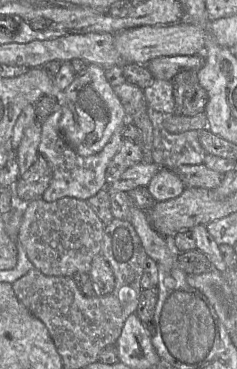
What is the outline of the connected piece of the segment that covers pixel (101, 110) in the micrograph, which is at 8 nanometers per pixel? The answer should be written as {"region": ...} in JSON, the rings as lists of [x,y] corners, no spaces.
{"region":[[[88,64],[72,83],[59,94],[62,117],[59,128],[65,141],[81,156],[88,157],[99,153],[110,141],[115,130],[124,125],[127,114],[105,77],[104,68]]]}

